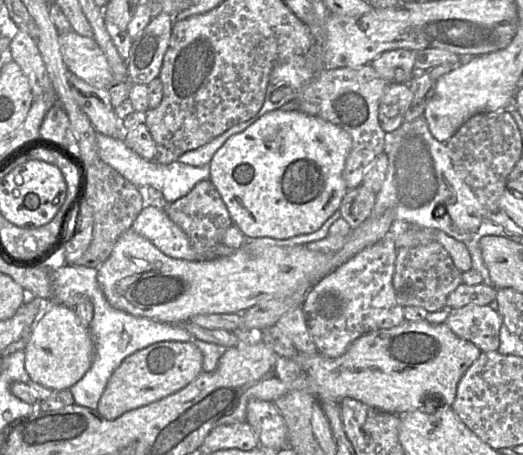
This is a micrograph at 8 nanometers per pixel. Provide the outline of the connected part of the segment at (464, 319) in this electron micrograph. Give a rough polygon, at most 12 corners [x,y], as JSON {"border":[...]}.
{"border":[[489,305],[450,309],[445,324],[498,351],[503,320]]}

